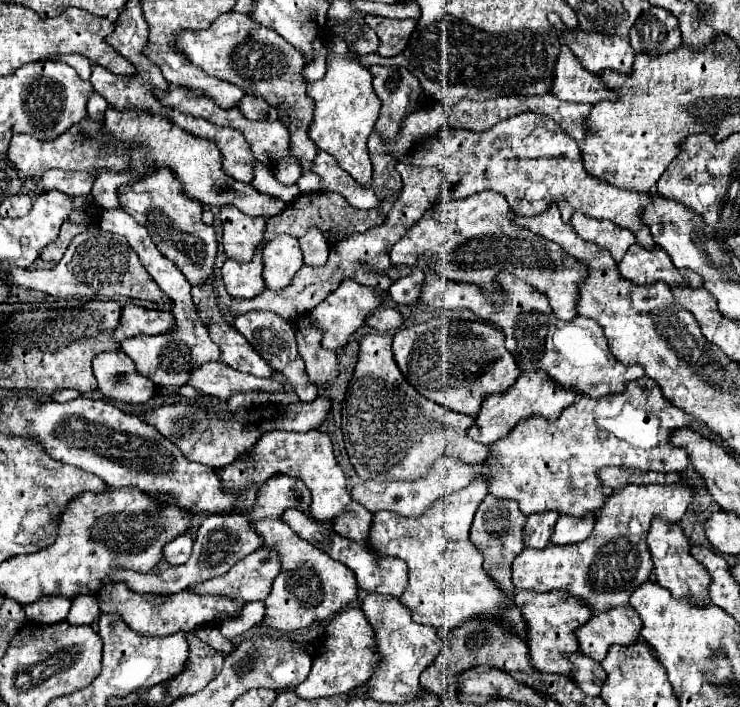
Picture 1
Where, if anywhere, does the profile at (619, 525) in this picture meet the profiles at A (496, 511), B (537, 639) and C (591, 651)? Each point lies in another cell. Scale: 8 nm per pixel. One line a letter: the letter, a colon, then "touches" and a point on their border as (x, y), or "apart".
A: touches (511, 570)
B: touches (559, 590)
C: touches (611, 609)

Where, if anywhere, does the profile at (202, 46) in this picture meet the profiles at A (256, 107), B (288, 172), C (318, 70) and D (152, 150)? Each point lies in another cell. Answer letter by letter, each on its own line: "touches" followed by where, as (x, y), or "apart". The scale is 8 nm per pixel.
A: touches (265, 102)
B: touches (298, 159)
C: touches (302, 76)
D: apart

